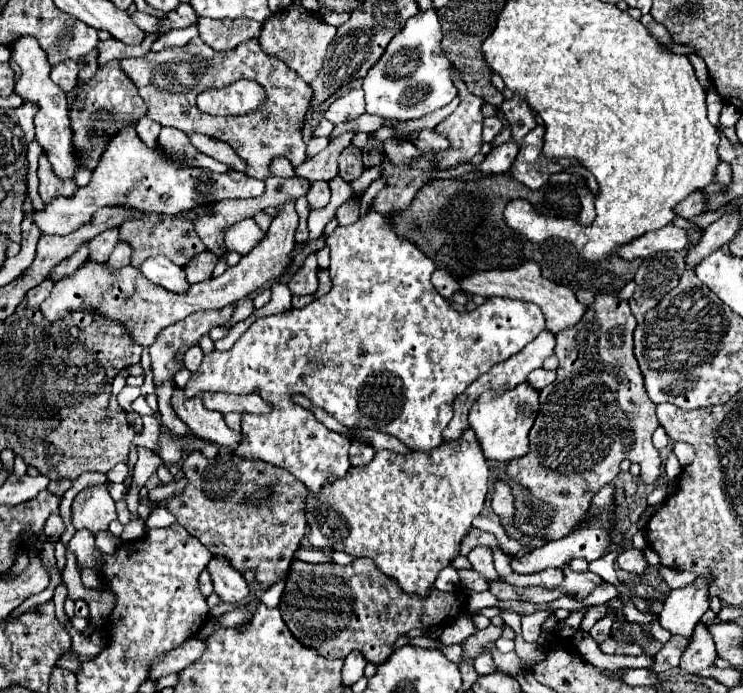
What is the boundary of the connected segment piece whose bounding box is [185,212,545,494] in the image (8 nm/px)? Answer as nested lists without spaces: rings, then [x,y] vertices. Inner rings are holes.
[[[367,212],[365,216],[361,216],[355,224],[351,226],[337,226],[333,230],[331,236],[327,236],[327,246],[331,250],[331,282],[333,282],[333,288],[327,296],[323,298],[317,298],[313,300],[311,304],[303,306],[303,308],[291,308],[287,312],[281,312],[281,314],[275,314],[275,316],[261,316],[257,318],[249,330],[245,332],[245,336],[241,340],[237,340],[233,344],[233,348],[229,352],[211,352],[209,356],[203,358],[201,366],[197,372],[193,372],[193,376],[189,378],[187,386],[185,386],[185,398],[203,398],[205,392],[229,392],[229,394],[249,394],[249,392],[255,392],[259,390],[261,398],[269,404],[273,404],[273,412],[265,414],[265,416],[255,416],[255,414],[243,414],[243,434],[245,434],[245,440],[241,442],[241,448],[237,450],[239,456],[247,458],[247,460],[263,460],[263,462],[269,462],[273,466],[279,466],[279,468],[285,468],[289,470],[297,480],[301,480],[301,484],[317,494],[321,492],[321,488],[325,484],[335,482],[337,478],[343,478],[349,470],[349,460],[347,460],[347,450],[351,446],[349,440],[345,440],[341,434],[337,432],[331,432],[327,430],[311,412],[307,412],[305,408],[301,406],[295,406],[291,402],[291,394],[299,392],[299,394],[305,394],[313,404],[325,408],[333,418],[337,418],[343,426],[347,428],[371,428],[371,430],[379,430],[383,434],[391,434],[395,438],[399,438],[407,448],[411,450],[433,450],[437,448],[443,440],[441,440],[441,432],[443,428],[449,424],[451,416],[453,416],[453,400],[463,394],[467,390],[467,386],[471,382],[475,382],[481,374],[489,372],[489,368],[493,368],[495,364],[499,362],[505,362],[507,358],[515,356],[517,352],[521,352],[525,348],[525,344],[533,342],[537,338],[537,334],[541,330],[545,330],[545,316],[541,312],[541,308],[533,302],[523,302],[523,300],[511,300],[511,298],[499,298],[499,296],[493,296],[493,298],[487,298],[487,302],[483,306],[477,306],[475,310],[471,312],[457,312],[453,310],[453,306],[439,296],[439,292],[433,288],[431,284],[431,274],[435,272],[435,262],[429,260],[423,252],[417,250],[417,246],[405,242],[405,240],[399,240],[395,236],[395,232],[391,230],[391,226],[385,222],[385,218],[379,214],[379,212]]]

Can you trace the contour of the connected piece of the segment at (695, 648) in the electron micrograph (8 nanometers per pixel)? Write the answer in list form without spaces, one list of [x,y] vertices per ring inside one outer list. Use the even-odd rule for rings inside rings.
[[[699,622],[695,626],[689,646],[685,648],[685,656],[681,656],[681,668],[695,674],[697,670],[713,666],[715,658],[717,658],[717,650],[715,650],[713,636],[709,634],[707,626]]]

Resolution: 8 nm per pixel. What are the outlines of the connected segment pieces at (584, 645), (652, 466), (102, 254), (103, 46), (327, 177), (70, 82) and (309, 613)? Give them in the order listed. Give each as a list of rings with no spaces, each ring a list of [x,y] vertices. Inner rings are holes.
[[[577,630],[571,636],[573,648],[585,656],[585,660],[589,660],[593,666],[597,668],[607,668],[607,670],[617,670],[617,668],[647,668],[647,664],[653,660],[645,654],[641,656],[619,656],[619,654],[603,654],[597,646],[597,642],[589,636],[589,632],[585,630]]]
[[[601,292],[595,296],[595,302],[591,306],[587,306],[587,312],[585,316],[571,328],[563,330],[563,332],[557,332],[555,334],[555,356],[559,360],[559,368],[557,368],[557,380],[549,386],[545,386],[541,392],[539,392],[539,414],[537,414],[537,420],[531,428],[531,434],[529,434],[529,440],[531,440],[531,446],[529,446],[529,452],[525,456],[521,456],[519,460],[511,460],[509,466],[507,466],[507,476],[515,482],[519,482],[521,486],[525,486],[535,498],[541,498],[547,506],[555,506],[553,514],[549,516],[551,518],[551,524],[549,528],[545,530],[543,538],[545,540],[551,540],[551,538],[561,538],[561,536],[567,536],[571,526],[581,518],[583,512],[589,510],[589,504],[593,500],[593,496],[605,486],[605,482],[611,482],[613,478],[605,474],[617,474],[619,472],[619,464],[623,460],[631,460],[631,462],[637,462],[641,466],[641,470],[645,472],[651,472],[651,484],[655,484],[659,478],[661,478],[661,456],[659,456],[659,450],[655,450],[655,446],[651,444],[651,434],[657,430],[659,422],[657,422],[657,416],[655,416],[655,404],[649,400],[649,396],[645,396],[645,386],[643,386],[643,380],[641,380],[641,372],[637,368],[637,360],[633,356],[633,330],[635,330],[637,322],[635,322],[635,316],[631,314],[629,310],[629,302],[627,300],[621,300],[619,294],[615,292]]]
[[[111,228],[107,232],[101,232],[93,240],[89,240],[89,260],[107,262],[117,244],[117,238],[119,238],[119,230]]]
[[[149,36],[145,38],[145,44],[137,44],[137,46],[127,46],[127,44],[121,44],[119,40],[105,40],[105,42],[99,42],[99,56],[97,56],[97,64],[107,64],[111,60],[121,60],[121,58],[131,58],[131,56],[145,56],[149,50],[151,50],[151,44],[157,40],[157,36]]]
[[[343,132],[343,134],[335,136],[323,152],[307,158],[301,166],[297,166],[297,176],[305,178],[309,182],[317,182],[317,180],[331,182],[339,174],[337,156],[351,144],[353,136],[355,136],[355,132]]]
[[[67,62],[67,64],[57,64],[57,68],[51,68],[51,80],[61,86],[65,92],[73,90],[77,86],[77,74],[79,66],[77,62]]]
[[[355,558],[347,566],[293,560],[279,610],[289,632],[293,632],[301,644],[313,648],[319,656],[335,660],[357,650],[367,662],[383,664],[391,656],[393,644],[399,636],[413,628],[427,630],[431,626],[451,622],[459,616],[463,602],[463,596],[439,592],[435,588],[425,600],[409,596],[401,592],[395,580],[381,576],[381,572],[373,568],[373,560],[365,558]]]

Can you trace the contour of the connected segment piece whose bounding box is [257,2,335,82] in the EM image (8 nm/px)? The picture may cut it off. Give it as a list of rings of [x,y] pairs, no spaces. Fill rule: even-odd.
[[[291,2],[287,8],[283,8],[279,14],[275,14],[273,18],[269,18],[263,24],[261,34],[259,34],[257,40],[259,40],[263,52],[283,60],[291,70],[297,72],[297,76],[301,76],[305,82],[309,82],[321,70],[323,58],[325,58],[325,50],[327,50],[329,42],[333,40],[333,36],[335,36],[335,28],[325,24],[317,16],[317,12],[307,12],[303,8],[303,4]]]

